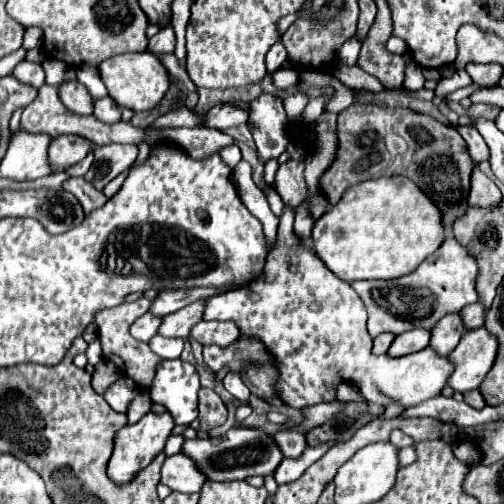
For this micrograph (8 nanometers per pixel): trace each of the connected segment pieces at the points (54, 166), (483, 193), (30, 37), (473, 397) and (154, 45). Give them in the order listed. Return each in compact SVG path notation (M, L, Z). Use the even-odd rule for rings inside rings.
M59 136L53 138L49 144L49 164L53 174L65 172L67 168L71 168L73 164L81 162L87 152L91 152L91 144L85 138L79 136Z
M479 168L471 174L471 194L469 194L469 206L475 208L495 208L495 192L499 188L491 178L487 178Z
M27 28L27 30L25 30L23 48L25 48L25 50L31 50L31 48L39 46L39 44L41 44L41 38L43 38L43 30L41 30L41 28Z
M475 389L472 391L468 391L463 394L463 400L465 403L470 405L471 407L480 410L484 406L486 406L486 403L479 391L479 389Z
M167 24L149 40L149 52L153 54L173 54L175 52L175 32L173 26Z

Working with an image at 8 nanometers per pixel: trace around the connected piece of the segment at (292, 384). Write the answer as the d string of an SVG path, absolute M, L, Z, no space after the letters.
M283 206L279 232L277 232L277 246L275 252L267 258L267 266L263 278L247 288L237 288L233 292L221 292L217 296L207 298L203 320L233 320L239 324L243 336L257 336L265 348L275 356L275 366L279 370L277 392L279 398L291 408L303 408L317 402L335 400L335 386L339 382L353 380L359 384L367 402L387 408L391 402L401 404L405 408L417 406L429 398L439 396L441 388L445 386L449 374L453 372L453 364L437 356L431 348L423 348L415 354L407 354L403 358L391 358L387 354L373 356L371 354L372 338L367 328L367 310L363 300L359 300L357 292L351 288L349 282L339 280L311 250L309 242L299 242L293 234L293 218L295 210Z

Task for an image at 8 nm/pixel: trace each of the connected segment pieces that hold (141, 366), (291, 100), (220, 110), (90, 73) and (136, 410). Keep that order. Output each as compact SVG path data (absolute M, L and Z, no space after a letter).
M139 298L131 304L119 304L115 308L105 308L103 312L97 312L95 314L95 324L99 328L97 336L101 340L101 348L103 348L103 358L105 360L111 360L125 376L133 378L137 384L141 386L149 386L151 380L153 380L153 374L155 374L155 364L159 364L159 356L155 356L149 346L145 342L139 342L135 340L131 334L129 334L129 326L139 318L143 316L147 310L149 310L149 300L147 298Z
M295 92L287 96L283 100L283 105L288 119L292 119L293 116L301 116L307 104L306 92Z
M217 104L213 106L207 116L205 116L205 126L209 128L217 128L217 130L227 130L231 126L239 126L243 122L247 122L247 112L239 106L233 104Z
M87 64L79 66L77 68L77 80L89 90L89 94L91 94L93 100L99 100L99 98L107 96L107 90L105 90L103 80L99 76L99 70L95 66L87 66Z
M139 392L137 396L135 396L135 400L131 402L131 408L127 408L127 418L129 418L129 422L133 424L133 422L137 422L145 412L149 412L149 406L151 406L151 398L149 398L149 394L147 392Z

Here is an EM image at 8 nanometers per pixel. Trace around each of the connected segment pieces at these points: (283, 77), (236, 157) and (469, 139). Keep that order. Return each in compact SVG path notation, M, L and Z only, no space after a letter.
M280 68L272 74L274 85L277 88L287 88L298 82L299 72L294 69Z
M233 144L233 146L227 146L227 148L221 148L219 154L221 154L221 158L223 158L231 168L241 160L241 150L239 150L235 144Z
M469 124L465 126L457 126L459 134L465 138L467 146L469 146L469 154L473 158L475 164L489 160L489 152L487 152L487 142L483 140L483 136L479 136L479 132L475 132L475 128L471 128Z

